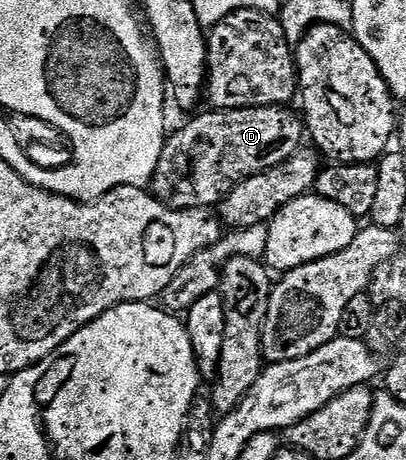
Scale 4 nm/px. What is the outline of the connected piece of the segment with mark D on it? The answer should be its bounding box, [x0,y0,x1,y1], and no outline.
[151,106,303,210]

